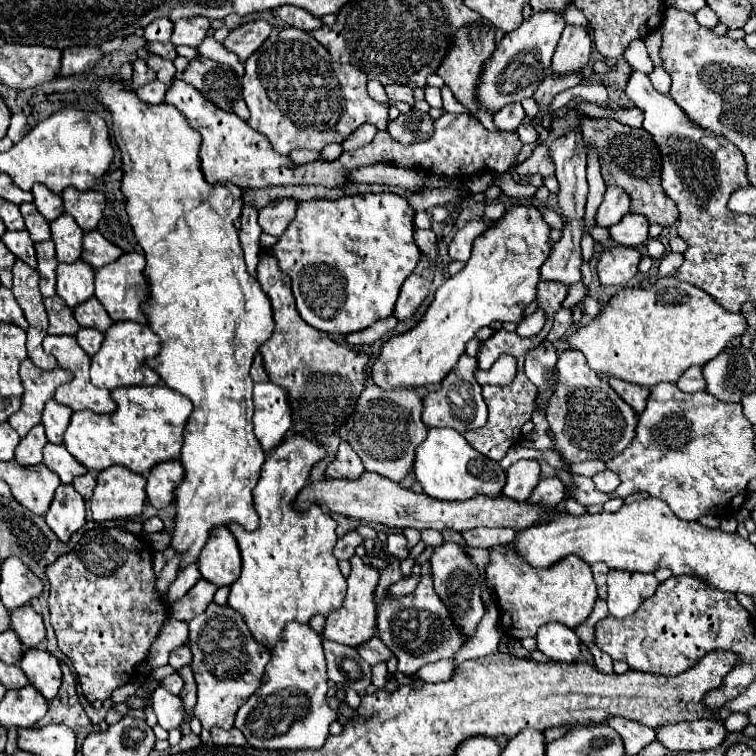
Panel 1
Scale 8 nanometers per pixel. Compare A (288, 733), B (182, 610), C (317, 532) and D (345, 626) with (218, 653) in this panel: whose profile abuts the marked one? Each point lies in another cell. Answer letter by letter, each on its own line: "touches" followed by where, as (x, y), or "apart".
A: touches (257, 688)
B: touches (201, 612)
C: touches (247, 626)
D: apart

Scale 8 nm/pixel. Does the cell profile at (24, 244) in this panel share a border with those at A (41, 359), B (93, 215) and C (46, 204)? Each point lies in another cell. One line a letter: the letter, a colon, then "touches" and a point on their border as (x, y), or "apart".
A: touches (26, 263)
B: apart
C: apart

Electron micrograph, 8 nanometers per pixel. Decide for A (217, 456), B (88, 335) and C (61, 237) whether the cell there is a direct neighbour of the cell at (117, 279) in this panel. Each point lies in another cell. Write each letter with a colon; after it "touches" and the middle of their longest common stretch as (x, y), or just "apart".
A: touches (146, 286)
B: apart
C: apart

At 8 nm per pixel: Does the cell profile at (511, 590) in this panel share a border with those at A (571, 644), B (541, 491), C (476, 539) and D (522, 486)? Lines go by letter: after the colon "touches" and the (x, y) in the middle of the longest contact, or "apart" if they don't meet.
A: touches (553, 621)
B: apart
C: touches (499, 544)
D: apart

